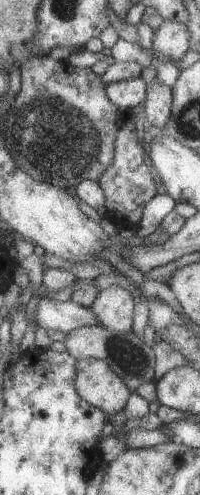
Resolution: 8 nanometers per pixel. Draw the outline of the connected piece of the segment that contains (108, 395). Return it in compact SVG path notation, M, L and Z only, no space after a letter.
M86 358L76 361L75 388L84 400L106 414L125 408L131 391L113 374L106 361Z

